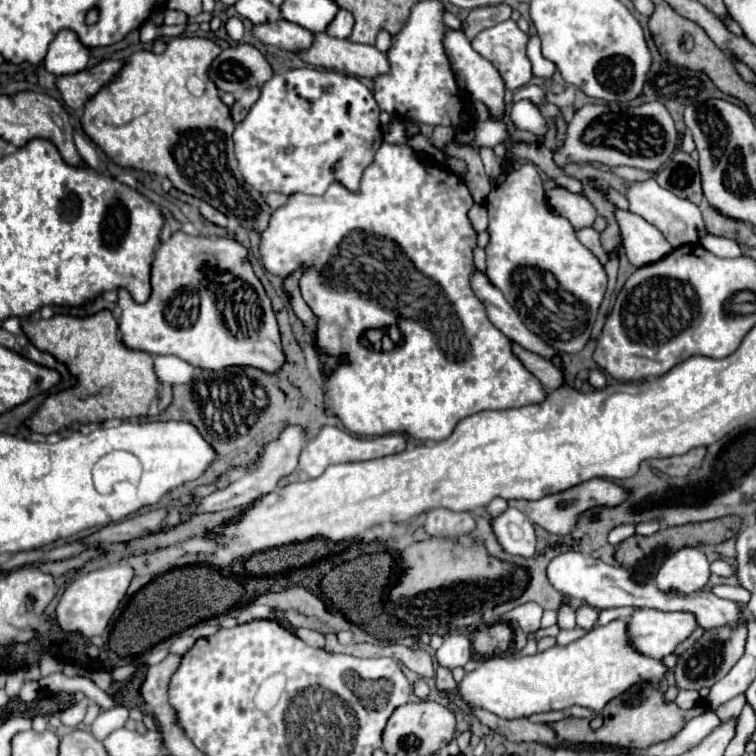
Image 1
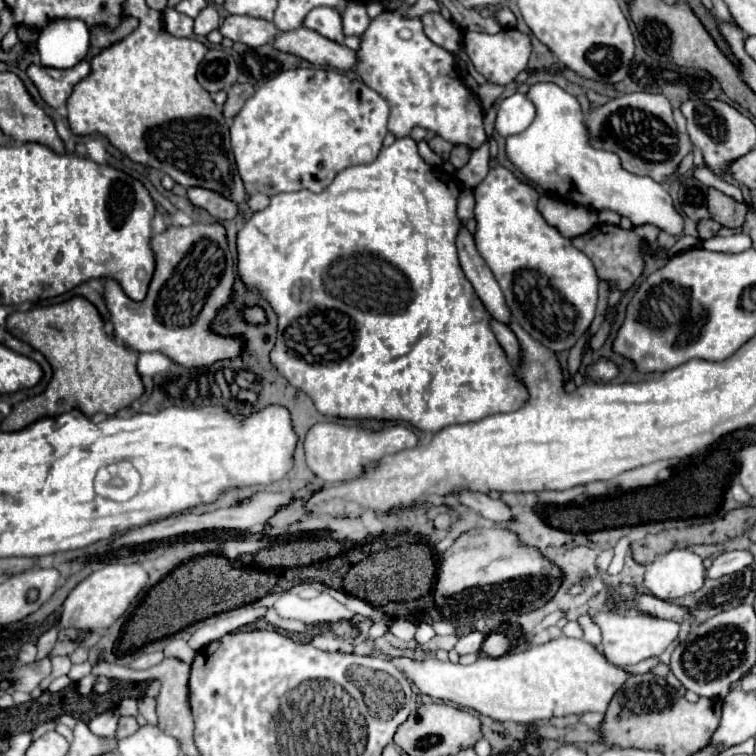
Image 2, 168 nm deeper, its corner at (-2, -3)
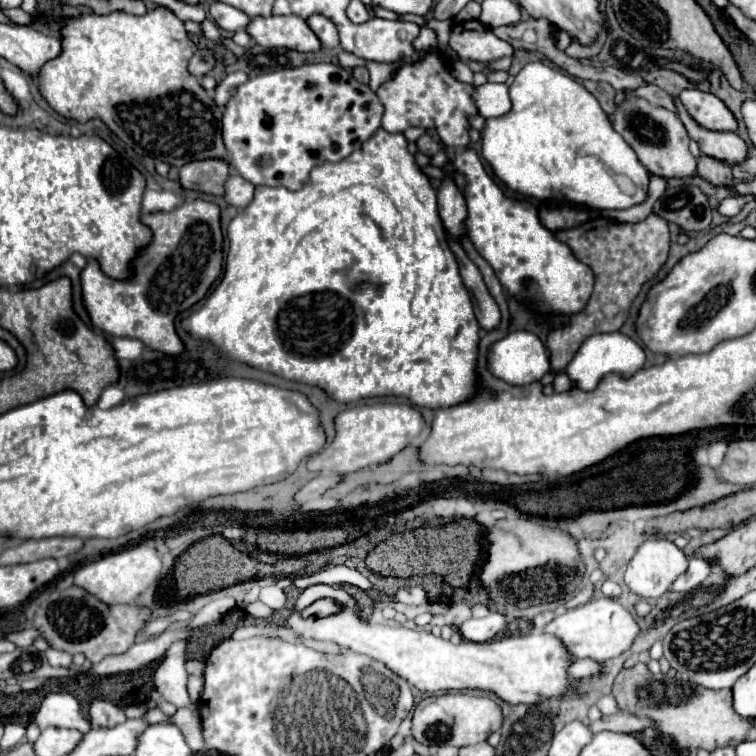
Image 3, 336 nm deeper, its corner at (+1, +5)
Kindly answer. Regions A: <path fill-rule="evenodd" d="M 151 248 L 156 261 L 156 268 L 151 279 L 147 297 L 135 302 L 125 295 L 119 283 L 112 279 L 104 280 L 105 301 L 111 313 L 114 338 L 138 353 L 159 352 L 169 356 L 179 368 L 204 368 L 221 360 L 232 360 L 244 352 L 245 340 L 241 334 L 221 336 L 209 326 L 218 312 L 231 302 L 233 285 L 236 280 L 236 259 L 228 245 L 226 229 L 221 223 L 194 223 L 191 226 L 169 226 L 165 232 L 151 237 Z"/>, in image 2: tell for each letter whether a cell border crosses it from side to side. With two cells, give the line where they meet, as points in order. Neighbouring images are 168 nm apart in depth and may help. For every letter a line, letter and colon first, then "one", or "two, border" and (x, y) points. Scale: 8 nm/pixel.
A: one

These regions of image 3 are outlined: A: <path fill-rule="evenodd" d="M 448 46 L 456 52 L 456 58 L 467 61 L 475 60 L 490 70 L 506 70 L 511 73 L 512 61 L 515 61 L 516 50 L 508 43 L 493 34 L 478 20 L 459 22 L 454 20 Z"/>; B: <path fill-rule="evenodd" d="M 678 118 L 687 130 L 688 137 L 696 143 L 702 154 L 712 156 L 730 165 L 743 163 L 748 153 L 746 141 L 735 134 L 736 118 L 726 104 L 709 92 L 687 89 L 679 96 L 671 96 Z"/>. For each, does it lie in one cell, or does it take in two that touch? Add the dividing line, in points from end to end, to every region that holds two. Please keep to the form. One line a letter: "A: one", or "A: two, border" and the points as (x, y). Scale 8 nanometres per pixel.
A: two, border (514, 56), (506, 55), (484, 64)
B: two, border (676, 97), (685, 110), (701, 126), (712, 130), (734, 132)

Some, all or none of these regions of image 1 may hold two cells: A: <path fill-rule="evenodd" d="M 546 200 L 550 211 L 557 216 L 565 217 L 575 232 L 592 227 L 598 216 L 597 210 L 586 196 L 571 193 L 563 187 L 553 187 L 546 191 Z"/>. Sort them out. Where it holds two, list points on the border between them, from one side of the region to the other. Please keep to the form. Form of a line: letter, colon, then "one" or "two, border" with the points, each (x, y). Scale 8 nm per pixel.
A: one

